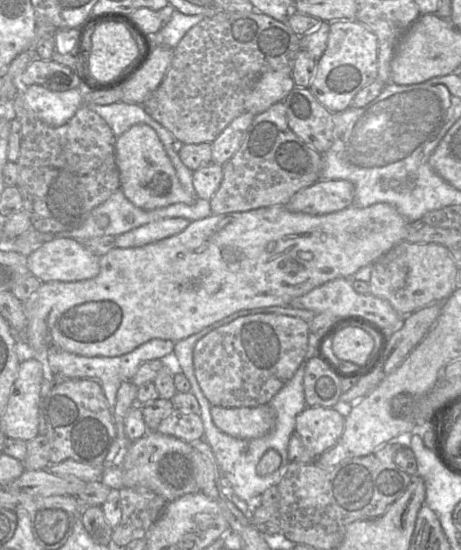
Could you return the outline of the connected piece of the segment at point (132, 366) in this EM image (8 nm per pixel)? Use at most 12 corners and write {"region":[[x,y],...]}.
{"region":[[151,339],[115,357],[48,350],[53,375],[99,382],[109,407],[139,367],[173,352]]}

